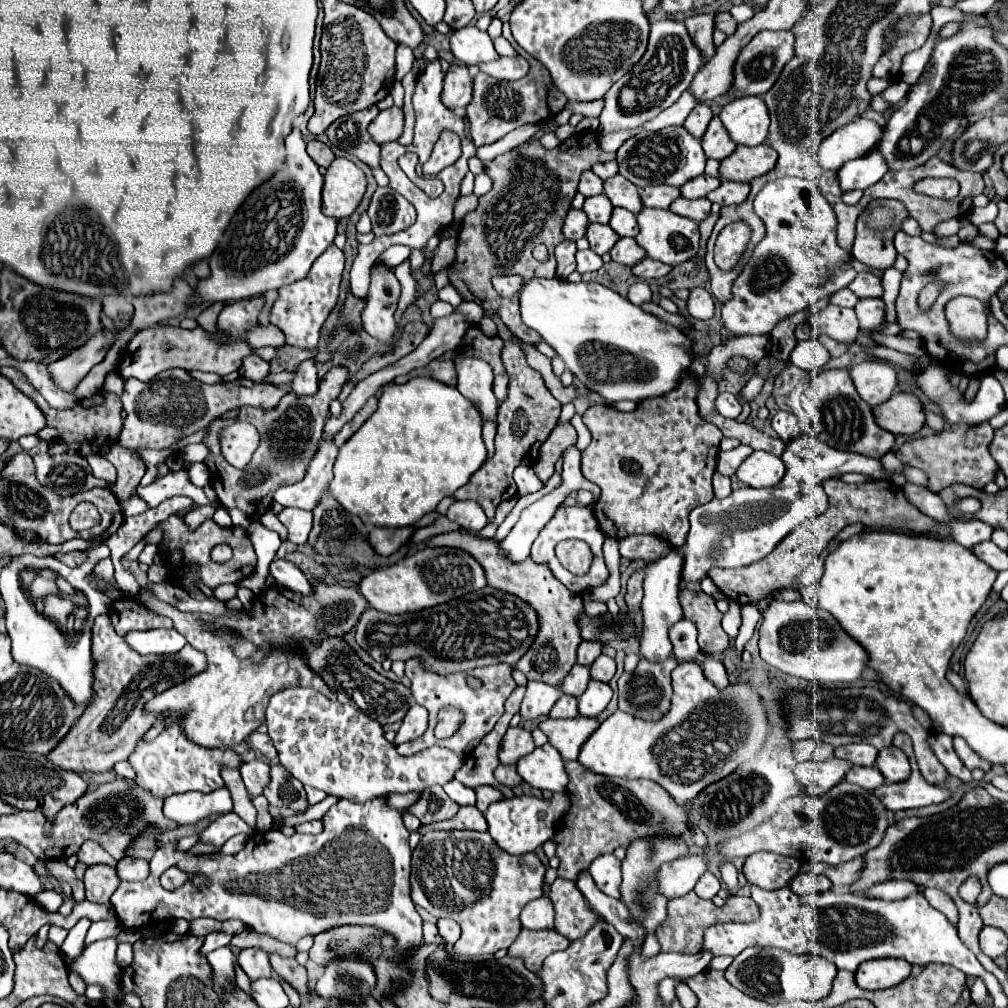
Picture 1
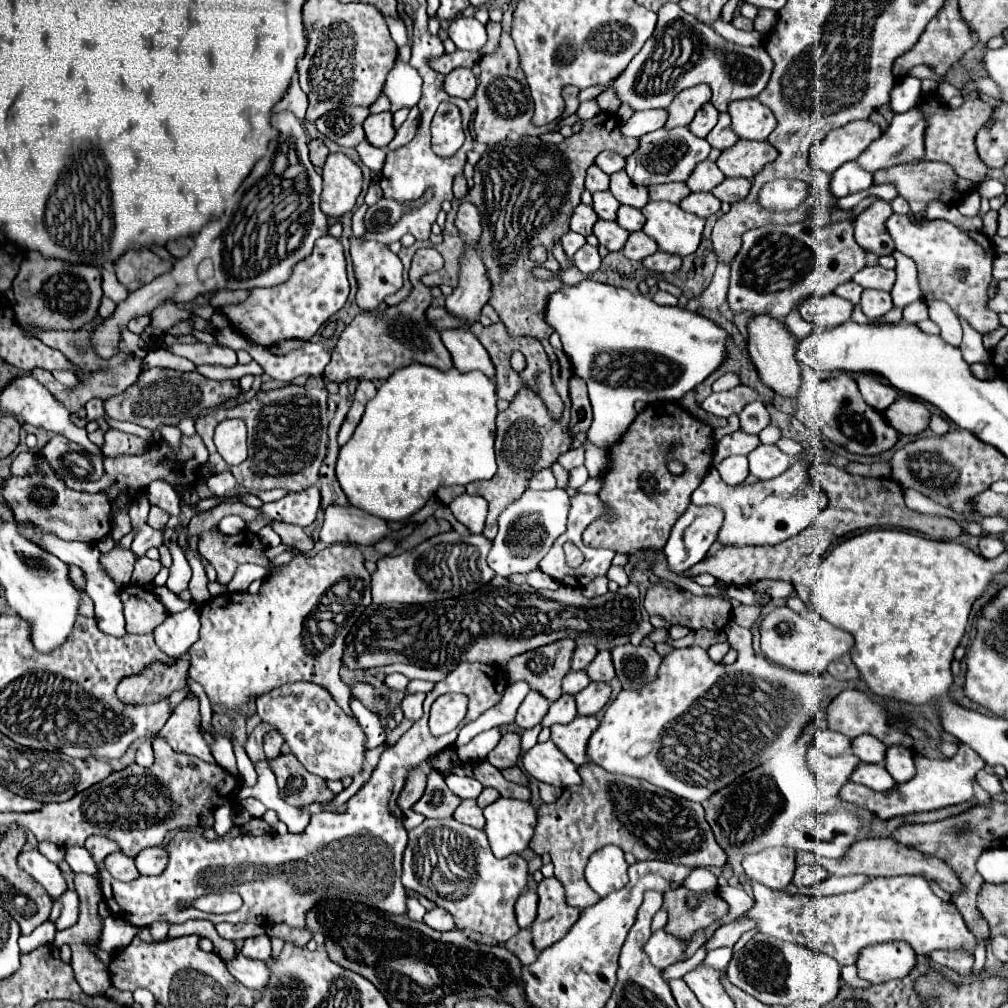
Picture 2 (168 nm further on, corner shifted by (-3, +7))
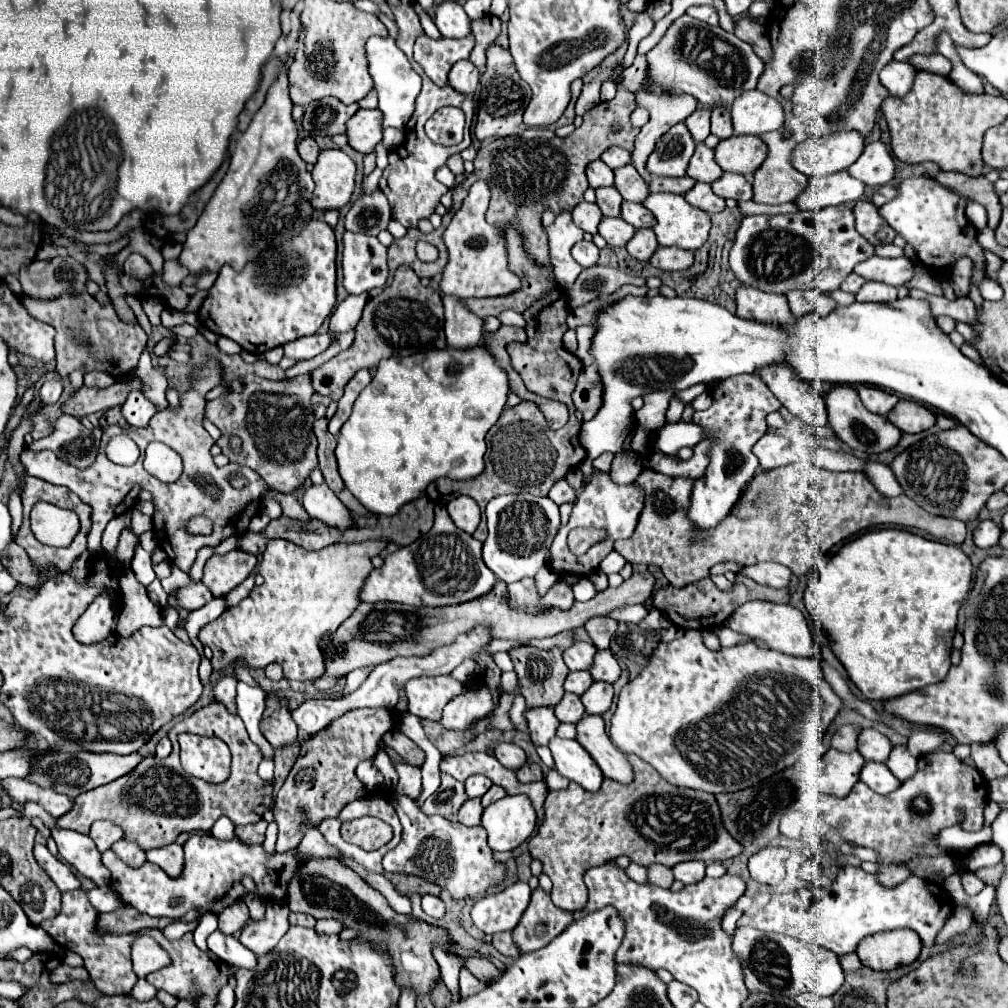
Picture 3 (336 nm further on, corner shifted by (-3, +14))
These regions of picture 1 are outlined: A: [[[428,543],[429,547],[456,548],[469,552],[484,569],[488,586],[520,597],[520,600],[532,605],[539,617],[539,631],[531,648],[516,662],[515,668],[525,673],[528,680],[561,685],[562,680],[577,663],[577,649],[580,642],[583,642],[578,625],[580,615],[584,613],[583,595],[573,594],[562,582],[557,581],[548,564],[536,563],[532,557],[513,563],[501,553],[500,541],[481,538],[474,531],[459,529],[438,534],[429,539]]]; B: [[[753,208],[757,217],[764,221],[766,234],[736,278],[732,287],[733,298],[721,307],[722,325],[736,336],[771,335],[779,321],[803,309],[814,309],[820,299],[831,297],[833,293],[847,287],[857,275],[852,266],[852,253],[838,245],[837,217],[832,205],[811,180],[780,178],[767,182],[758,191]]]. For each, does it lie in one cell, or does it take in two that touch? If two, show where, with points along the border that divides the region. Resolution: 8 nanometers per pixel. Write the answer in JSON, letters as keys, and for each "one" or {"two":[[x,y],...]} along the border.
{"A":"one","B":"one"}

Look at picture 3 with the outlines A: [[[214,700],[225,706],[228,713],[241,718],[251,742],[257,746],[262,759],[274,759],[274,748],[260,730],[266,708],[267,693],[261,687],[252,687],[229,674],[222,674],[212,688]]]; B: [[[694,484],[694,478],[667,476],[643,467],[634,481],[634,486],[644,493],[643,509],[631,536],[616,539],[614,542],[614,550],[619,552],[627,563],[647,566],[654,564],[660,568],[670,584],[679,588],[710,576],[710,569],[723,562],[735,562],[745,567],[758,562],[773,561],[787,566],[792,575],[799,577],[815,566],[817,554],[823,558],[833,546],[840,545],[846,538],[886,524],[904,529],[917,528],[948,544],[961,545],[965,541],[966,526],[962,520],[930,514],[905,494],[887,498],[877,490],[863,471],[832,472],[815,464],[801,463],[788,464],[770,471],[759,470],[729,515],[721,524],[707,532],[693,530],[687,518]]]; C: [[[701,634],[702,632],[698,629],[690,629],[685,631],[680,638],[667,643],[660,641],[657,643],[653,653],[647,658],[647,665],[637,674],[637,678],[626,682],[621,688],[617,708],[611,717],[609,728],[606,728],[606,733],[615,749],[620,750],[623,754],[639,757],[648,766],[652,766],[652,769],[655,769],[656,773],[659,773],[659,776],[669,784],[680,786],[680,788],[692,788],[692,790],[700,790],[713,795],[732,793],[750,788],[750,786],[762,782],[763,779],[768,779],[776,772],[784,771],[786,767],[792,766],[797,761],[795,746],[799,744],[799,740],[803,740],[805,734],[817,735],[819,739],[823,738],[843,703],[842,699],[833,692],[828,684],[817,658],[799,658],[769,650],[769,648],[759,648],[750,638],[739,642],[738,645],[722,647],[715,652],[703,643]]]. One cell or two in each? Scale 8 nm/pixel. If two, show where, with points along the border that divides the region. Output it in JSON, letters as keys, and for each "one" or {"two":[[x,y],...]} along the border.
{"A":{"two":[[238,682],[235,687],[234,698],[236,714]]},"B":"one","C":"one"}

